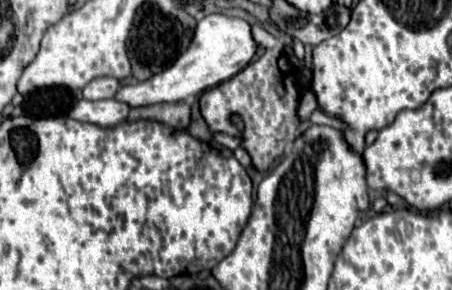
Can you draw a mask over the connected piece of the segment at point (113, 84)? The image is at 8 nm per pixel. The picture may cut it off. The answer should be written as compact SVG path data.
M98 77L94 81L90 81L84 87L84 99L88 101L98 101L98 99L108 99L114 97L120 89L120 81L114 77Z

